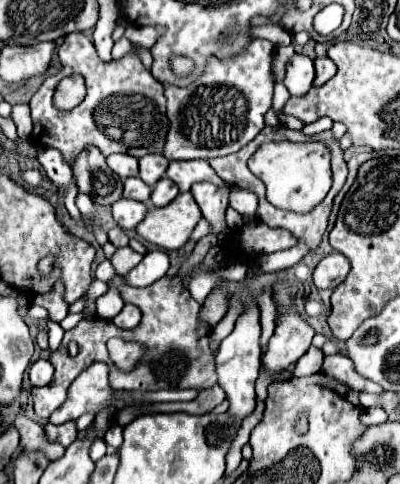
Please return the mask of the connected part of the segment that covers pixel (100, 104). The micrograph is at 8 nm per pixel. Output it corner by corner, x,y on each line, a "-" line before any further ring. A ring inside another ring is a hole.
70,33
64,43
58,47
58,57
62,69
54,77
46,77
42,87
30,101
32,121
42,129
30,137
30,141
38,147
58,149
68,165
72,165
74,157
94,145
102,151
102,155
112,153
128,153
132,157
144,157
148,153
162,153
166,139
166,97
160,81
152,77
152,73
140,63
138,55
126,55
118,61
102,61
94,49
94,43
82,33
-
68,75
84,75
88,95
80,107
70,113
58,111
52,105
54,87

